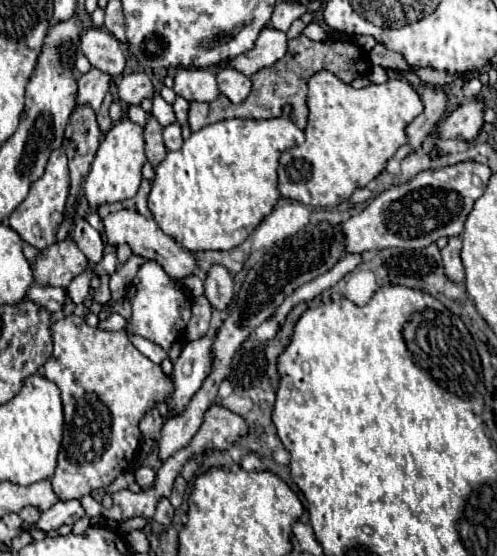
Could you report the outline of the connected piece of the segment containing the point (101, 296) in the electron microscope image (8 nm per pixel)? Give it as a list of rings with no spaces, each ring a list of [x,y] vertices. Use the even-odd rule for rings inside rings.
[[[100,276],[100,280],[102,280],[100,288],[98,288],[98,290],[92,290],[92,292],[90,292],[90,296],[92,296],[92,300],[94,300],[94,302],[98,302],[98,304],[106,304],[106,302],[110,300],[110,290],[108,290],[108,276]]]

